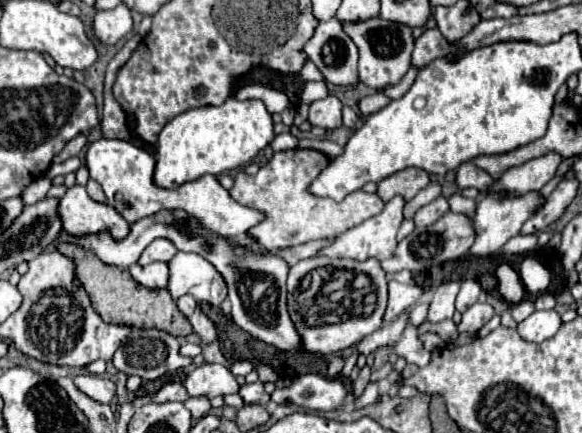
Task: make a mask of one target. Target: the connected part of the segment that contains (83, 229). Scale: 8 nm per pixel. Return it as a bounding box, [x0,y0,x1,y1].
[58,185,130,237]

